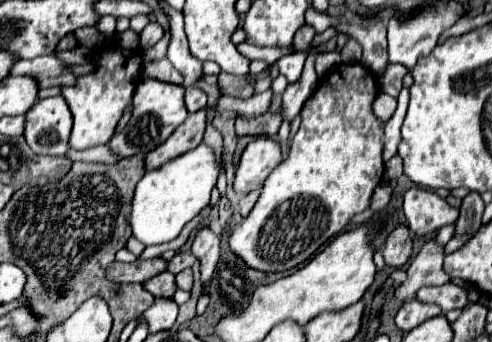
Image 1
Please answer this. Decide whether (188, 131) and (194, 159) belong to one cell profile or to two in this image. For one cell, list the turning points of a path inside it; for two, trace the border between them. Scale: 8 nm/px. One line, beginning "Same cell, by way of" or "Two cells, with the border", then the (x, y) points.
Two cells, with the border (174, 158), (185, 154), (189, 150), (193, 150), (193, 148), (203, 143)

